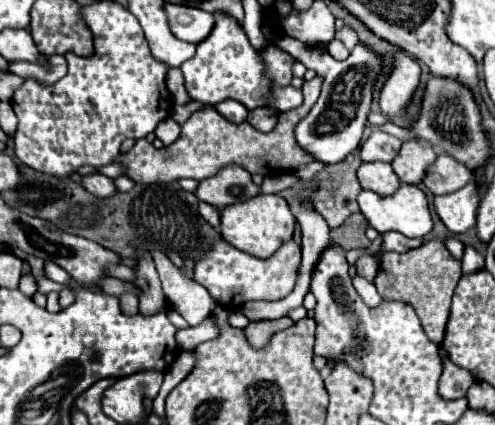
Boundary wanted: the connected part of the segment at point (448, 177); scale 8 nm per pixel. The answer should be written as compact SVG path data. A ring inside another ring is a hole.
M439 154L437 160L427 168L423 184L433 194L449 194L463 188L473 178L473 172L467 166L459 164L447 154Z

